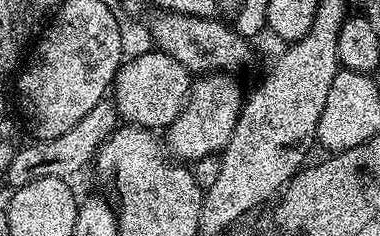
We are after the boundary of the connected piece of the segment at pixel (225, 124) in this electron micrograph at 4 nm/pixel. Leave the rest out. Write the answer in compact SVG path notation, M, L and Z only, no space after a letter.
M204 73L193 82L182 113L166 129L166 151L173 160L195 161L223 152L234 133L234 125L246 98L245 92L240 92L236 78L232 73Z

